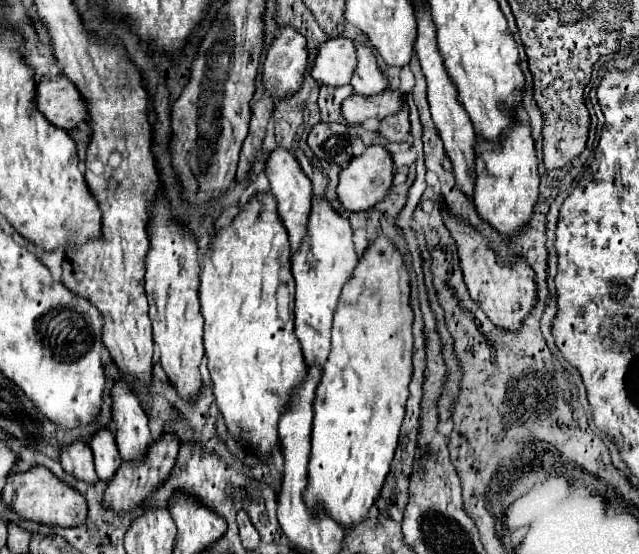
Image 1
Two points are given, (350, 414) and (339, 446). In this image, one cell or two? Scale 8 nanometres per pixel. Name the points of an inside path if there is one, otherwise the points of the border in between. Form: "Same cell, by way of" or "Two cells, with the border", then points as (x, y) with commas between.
Same cell, by way of (341, 430)

